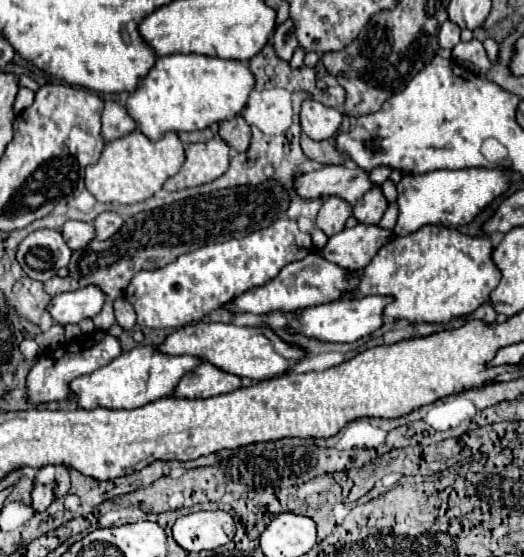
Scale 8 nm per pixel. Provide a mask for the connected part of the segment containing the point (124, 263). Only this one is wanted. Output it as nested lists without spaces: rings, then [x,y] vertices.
[[[275,179],[261,185],[241,185],[233,189],[221,189],[217,193],[189,197],[171,203],[171,207],[159,207],[153,211],[127,217],[123,229],[107,241],[91,241],[89,249],[73,251],[69,273],[81,285],[99,287],[107,299],[115,301],[123,297],[131,277],[141,269],[159,269],[179,255],[209,243],[223,243],[229,239],[245,237],[265,225],[271,225],[287,209],[287,193]]]

